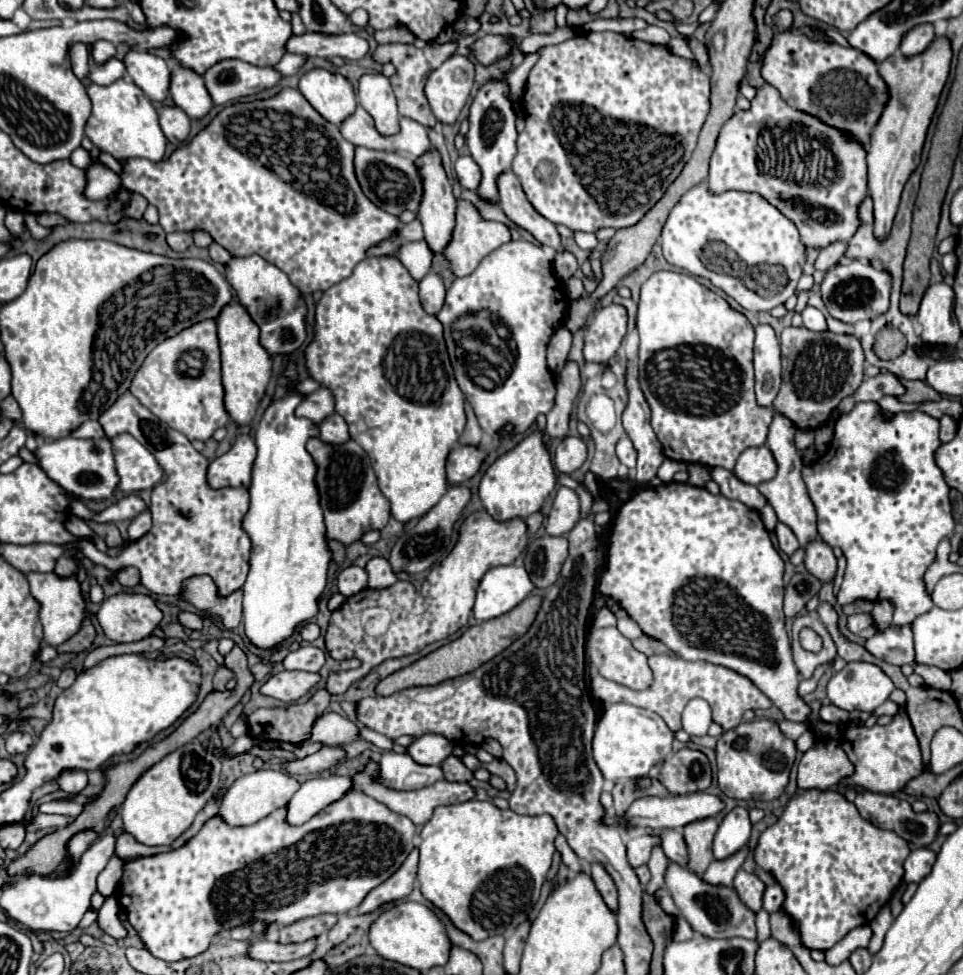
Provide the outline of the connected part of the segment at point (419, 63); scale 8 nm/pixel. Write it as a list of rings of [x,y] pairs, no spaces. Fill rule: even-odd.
[[[395,43],[395,45],[379,45],[377,51],[375,51],[375,61],[379,63],[385,63],[385,61],[391,61],[395,65],[395,75],[391,75],[391,87],[393,87],[393,93],[397,97],[397,103],[399,103],[399,115],[403,117],[409,117],[409,119],[415,119],[419,121],[423,127],[433,127],[437,121],[431,113],[431,107],[427,103],[427,97],[423,93],[423,87],[425,87],[425,81],[427,81],[427,75],[439,67],[445,59],[449,59],[455,51],[455,43],[445,43],[445,45],[439,45],[439,43],[433,43],[433,45],[427,45],[425,49],[417,49],[413,45],[401,45],[401,43]]]

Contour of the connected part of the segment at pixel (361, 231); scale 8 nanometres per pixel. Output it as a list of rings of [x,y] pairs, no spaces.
[[[283,89],[279,95],[265,99],[265,101],[251,101],[251,103],[235,103],[231,107],[225,107],[207,129],[203,129],[191,143],[181,145],[167,161],[159,161],[159,163],[151,163],[147,159],[129,159],[127,163],[123,163],[123,185],[129,191],[141,193],[151,205],[155,205],[159,209],[159,223],[167,233],[175,233],[175,231],[195,231],[195,229],[205,229],[219,245],[223,245],[227,251],[231,251],[233,255],[239,257],[247,257],[247,255],[261,255],[265,261],[277,265],[281,271],[285,271],[291,277],[291,283],[297,285],[303,293],[315,293],[315,291],[325,291],[329,287],[333,287],[335,283],[347,279],[351,275],[351,271],[355,269],[355,265],[363,259],[367,259],[367,251],[375,245],[379,245],[385,239],[391,239],[397,235],[401,221],[399,217],[375,207],[361,191],[355,173],[353,173],[353,153],[355,153],[355,145],[347,143],[347,139],[343,139],[341,131],[337,125],[325,121],[313,107],[311,103],[297,91],[297,89]]]

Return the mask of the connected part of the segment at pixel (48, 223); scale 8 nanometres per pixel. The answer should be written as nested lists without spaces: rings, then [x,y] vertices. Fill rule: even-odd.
[[[39,213],[39,215],[37,215],[37,221],[39,221],[41,225],[45,225],[45,227],[55,227],[55,225],[65,223],[67,219],[61,217],[61,215],[57,215],[57,213]]]

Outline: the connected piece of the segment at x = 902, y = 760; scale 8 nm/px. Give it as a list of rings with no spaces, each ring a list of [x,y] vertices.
[[[901,711],[893,717],[889,725],[873,725],[873,727],[863,727],[857,723],[849,723],[843,731],[841,747],[845,749],[847,757],[855,765],[855,773],[847,779],[841,781],[841,785],[861,785],[873,793],[883,793],[891,795],[895,791],[901,791],[909,779],[917,777],[923,771],[923,761],[921,761],[921,751],[917,737],[913,733],[911,721],[907,719],[907,713]]]

